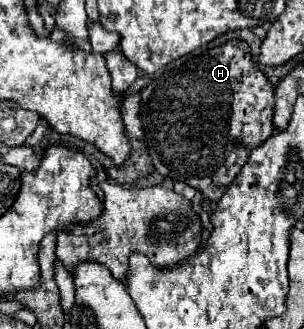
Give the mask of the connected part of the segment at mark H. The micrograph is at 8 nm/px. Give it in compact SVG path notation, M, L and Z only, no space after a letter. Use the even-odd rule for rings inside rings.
M233 39L215 49L203 49L195 55L181 57L169 63L141 91L141 119L145 131L145 147L153 159L157 173L183 181L203 193L205 199L217 203L231 181L249 159L251 149L265 143L273 135L273 85L253 65L251 49L245 41Z

